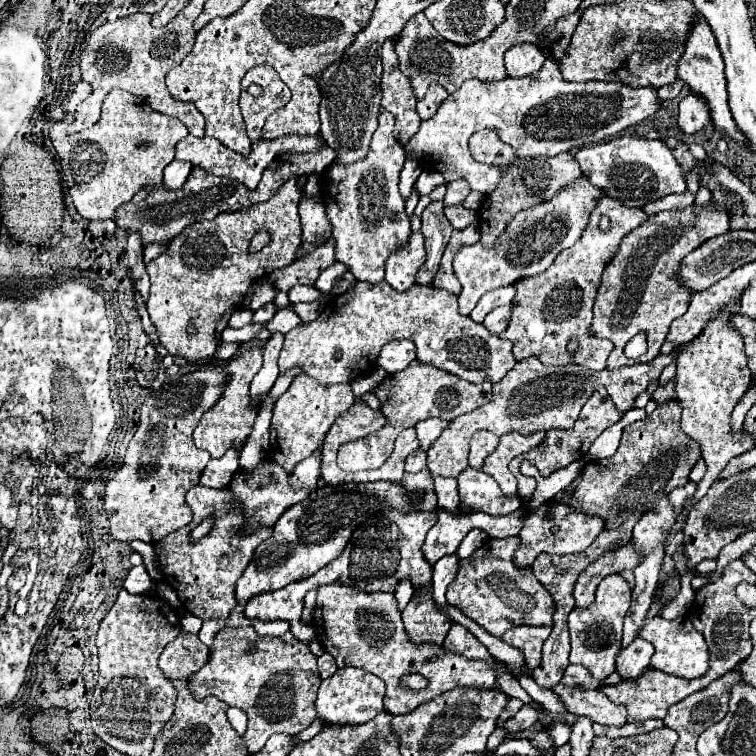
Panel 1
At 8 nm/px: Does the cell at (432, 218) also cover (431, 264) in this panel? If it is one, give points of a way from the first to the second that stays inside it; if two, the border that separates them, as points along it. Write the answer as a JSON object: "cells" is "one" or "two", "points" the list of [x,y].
{"cells":"one","points":[[435,244]]}

